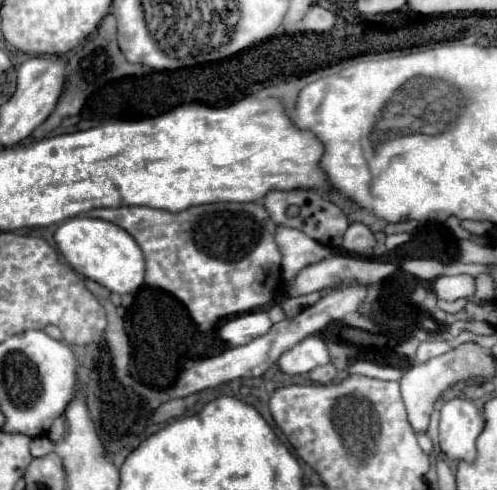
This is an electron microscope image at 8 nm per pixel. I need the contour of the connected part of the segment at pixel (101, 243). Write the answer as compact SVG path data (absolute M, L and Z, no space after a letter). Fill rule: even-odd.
M87 216L69 218L55 230L55 242L73 270L83 274L85 278L99 282L109 292L125 296L137 292L143 286L145 256L137 246L137 242L113 222Z

